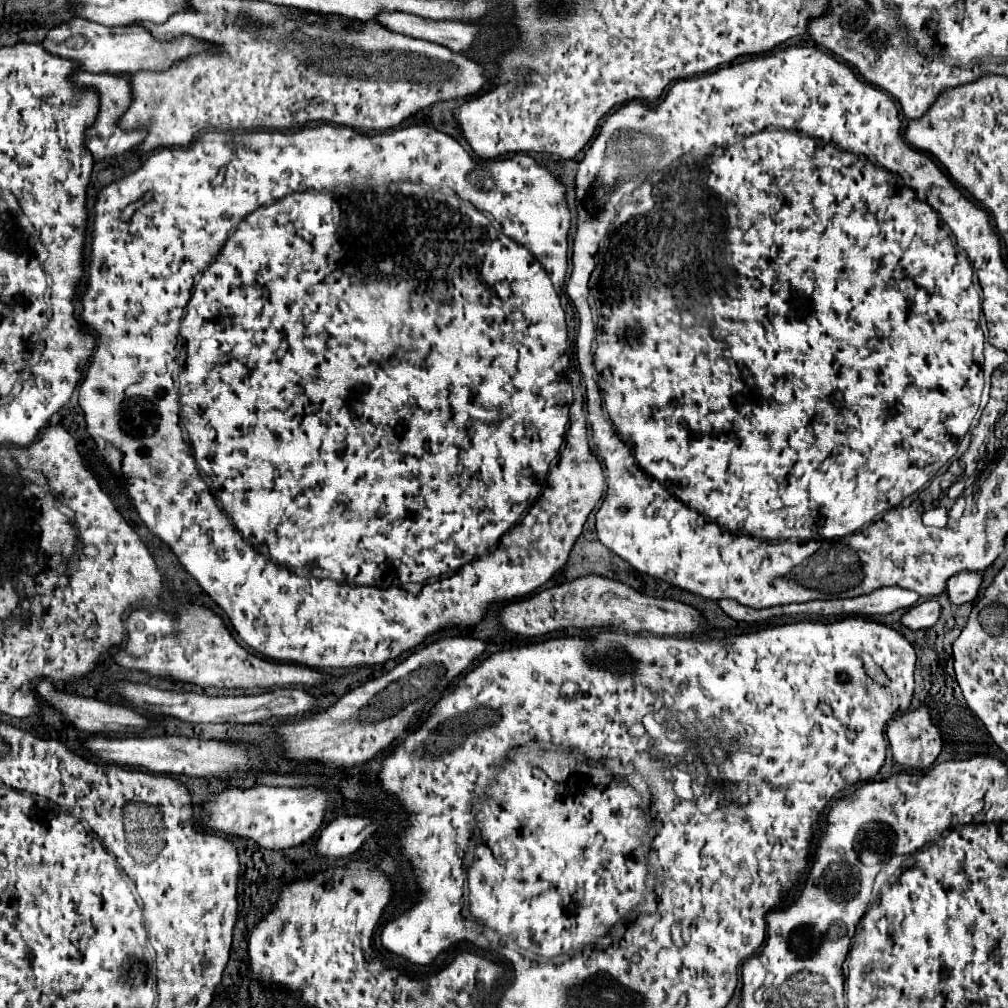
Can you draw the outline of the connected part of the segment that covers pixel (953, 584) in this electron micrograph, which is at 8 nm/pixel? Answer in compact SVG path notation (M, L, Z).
M959 571L959 575L953 575L947 581L949 601L953 605L971 603L977 597L981 581L983 581L983 573L981 571Z

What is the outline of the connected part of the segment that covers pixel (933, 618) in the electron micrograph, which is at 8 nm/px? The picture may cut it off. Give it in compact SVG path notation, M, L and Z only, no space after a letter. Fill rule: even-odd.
M927 599L921 601L917 607L913 607L911 611L907 611L901 623L909 629L927 629L937 623L939 615L941 615L941 605L935 599Z

